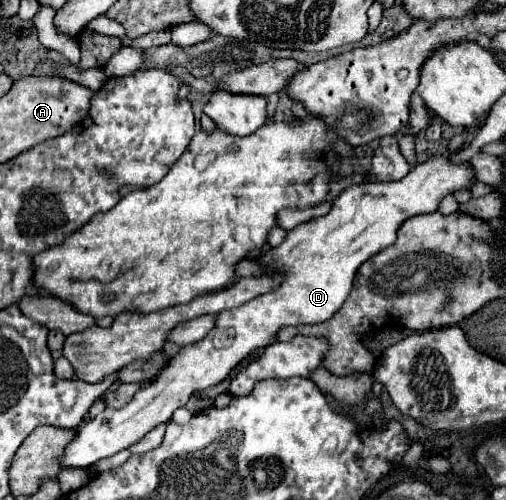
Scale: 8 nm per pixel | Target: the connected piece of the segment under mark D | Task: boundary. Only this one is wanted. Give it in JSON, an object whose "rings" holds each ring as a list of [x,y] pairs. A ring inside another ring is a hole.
{"rings":[[[433,156],[417,164],[399,182],[353,184],[343,190],[335,198],[335,204],[327,216],[299,224],[287,232],[285,240],[277,248],[269,248],[259,258],[263,266],[273,268],[265,274],[283,274],[283,282],[275,290],[259,294],[235,310],[217,314],[217,320],[213,316],[193,318],[191,322],[183,322],[183,326],[171,330],[171,338],[167,338],[167,342],[185,348],[171,356],[167,366],[151,382],[139,388],[127,406],[119,410],[105,408],[93,420],[79,426],[75,438],[63,450],[61,470],[89,468],[101,458],[109,458],[125,448],[131,448],[135,442],[139,442],[139,438],[143,438],[143,434],[159,424],[169,422],[173,412],[185,406],[191,396],[223,382],[239,362],[273,344],[283,326],[317,324],[329,320],[349,296],[357,268],[371,256],[391,246],[391,242],[395,242],[395,232],[407,218],[435,212],[439,200],[445,194],[467,188],[471,176],[473,170],[469,162],[455,166],[449,162],[449,156]]]}

